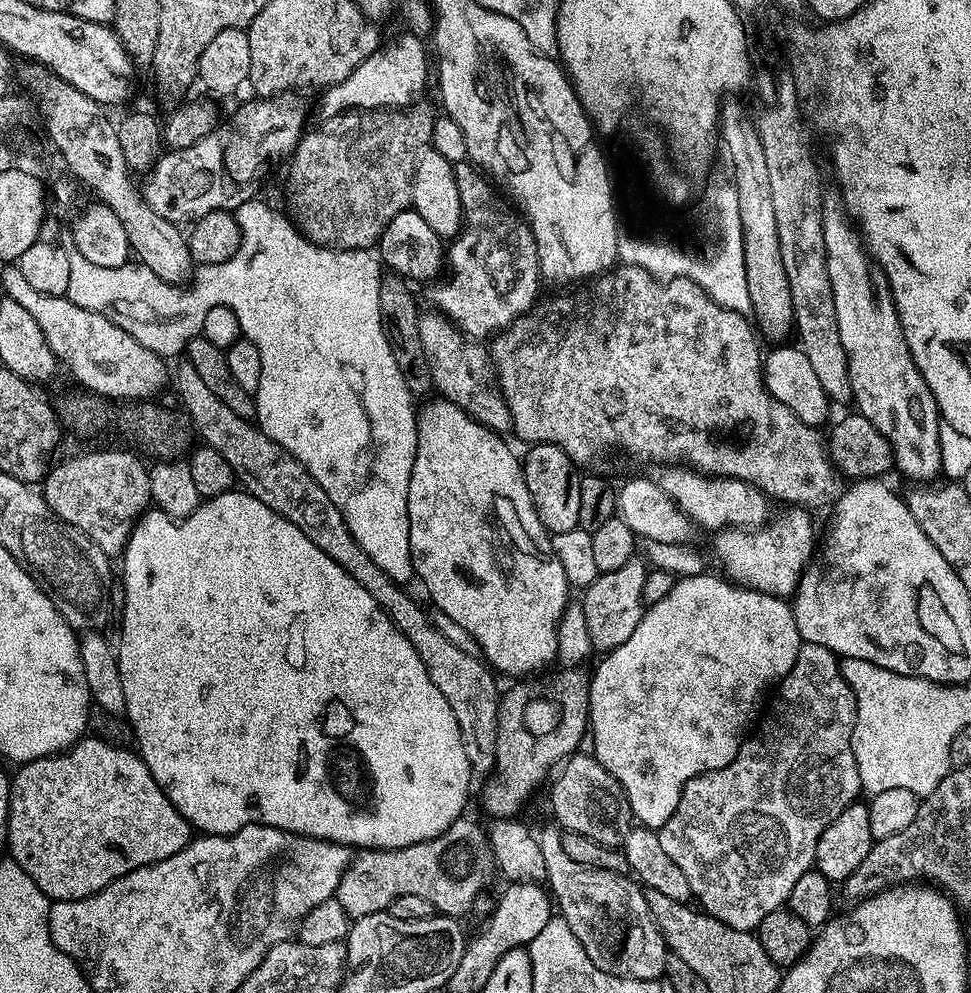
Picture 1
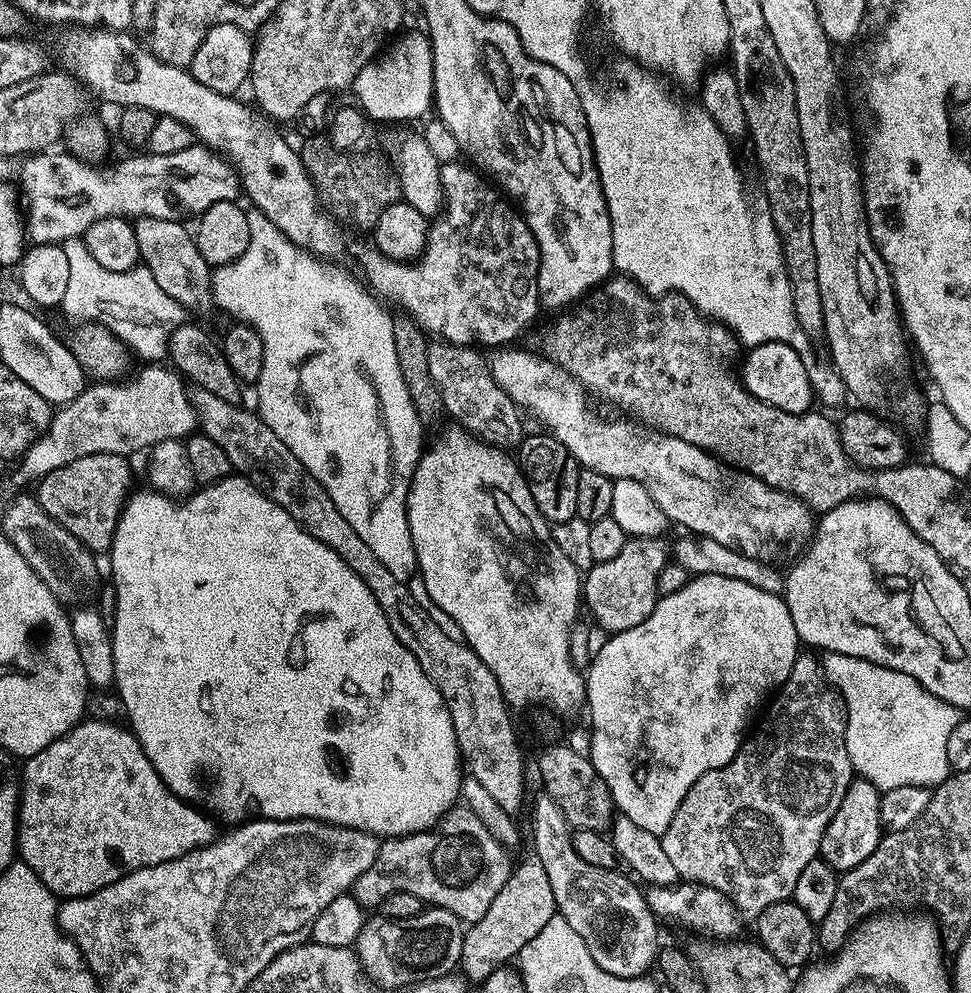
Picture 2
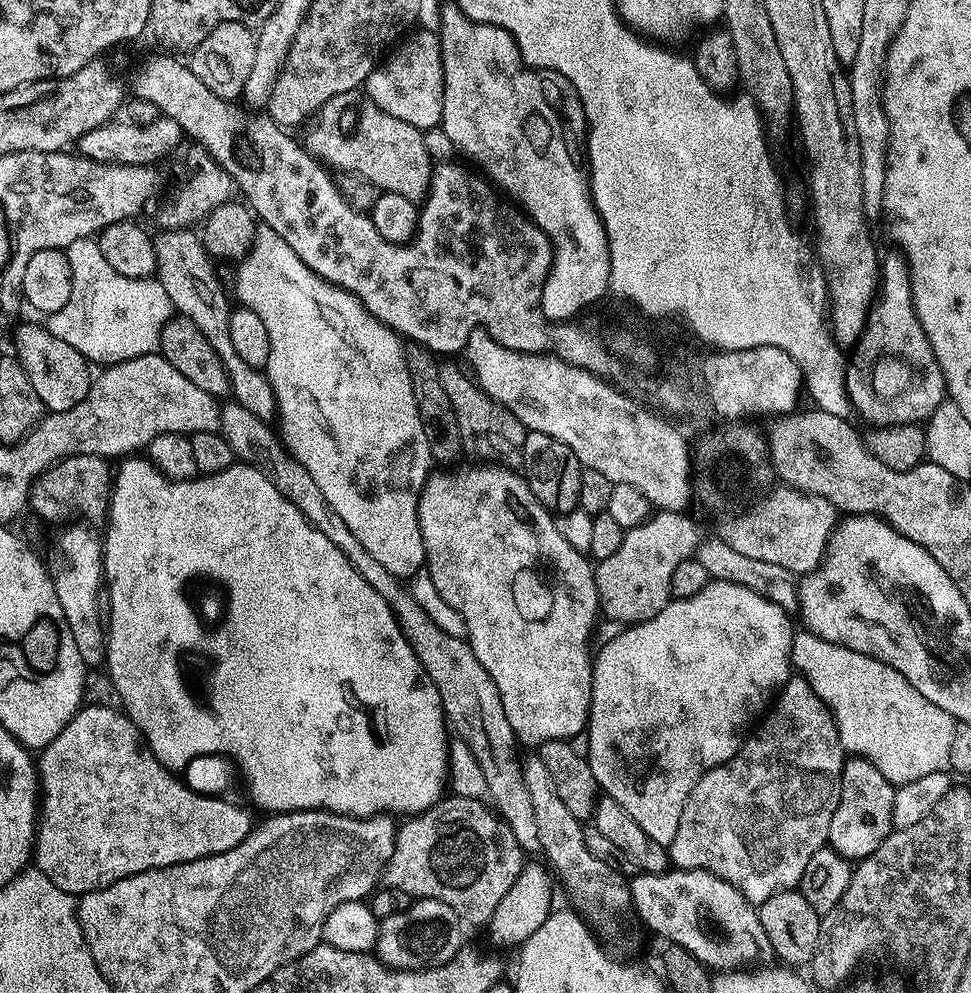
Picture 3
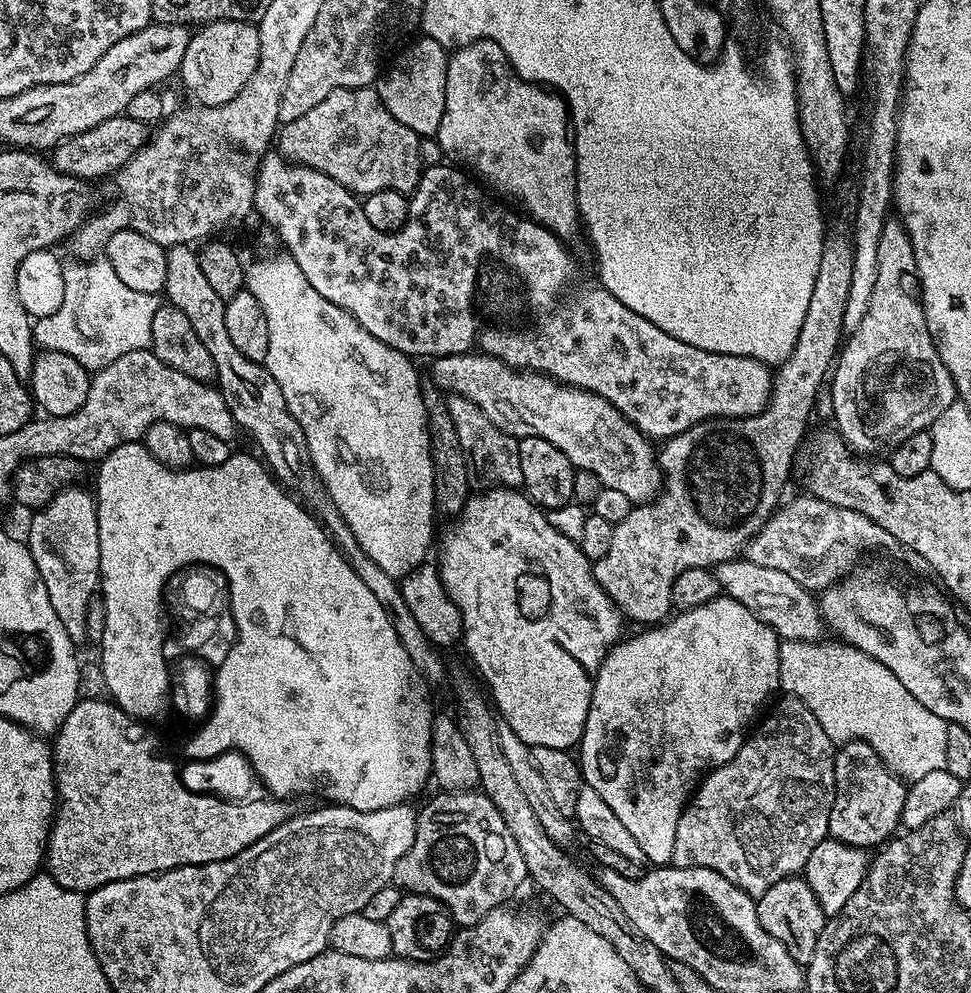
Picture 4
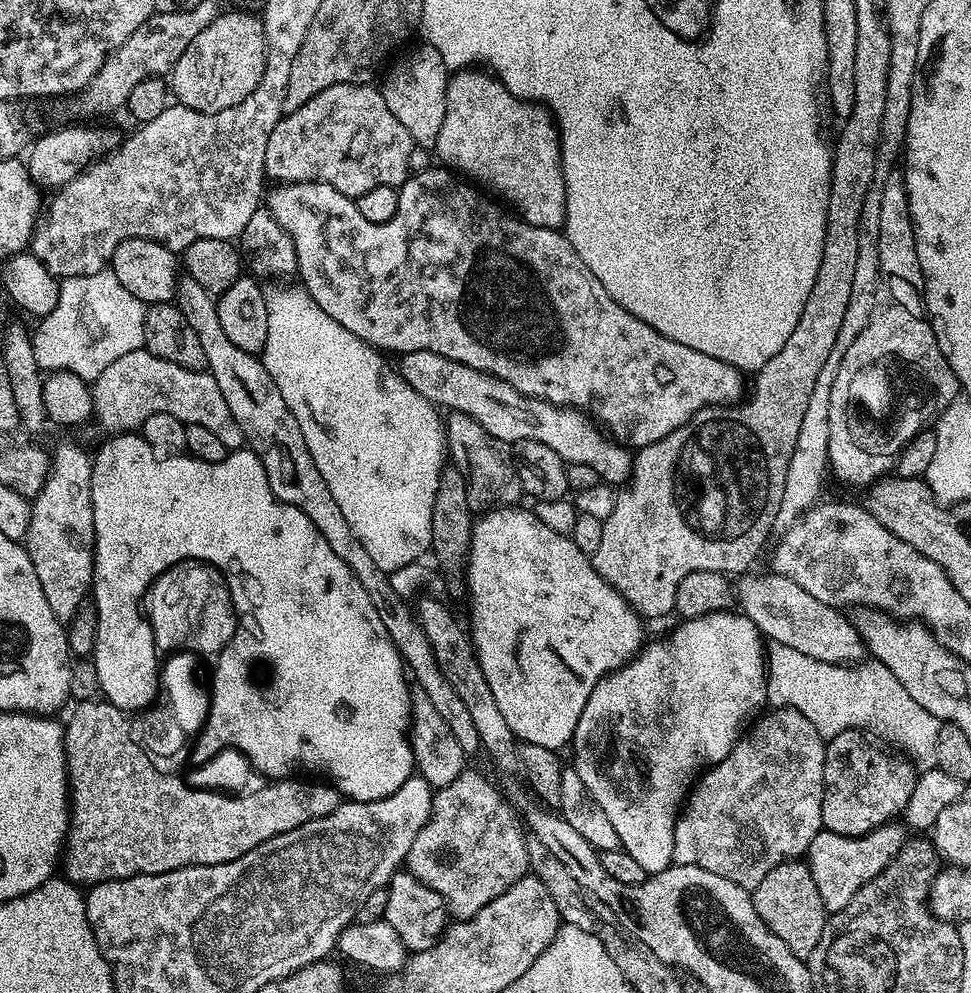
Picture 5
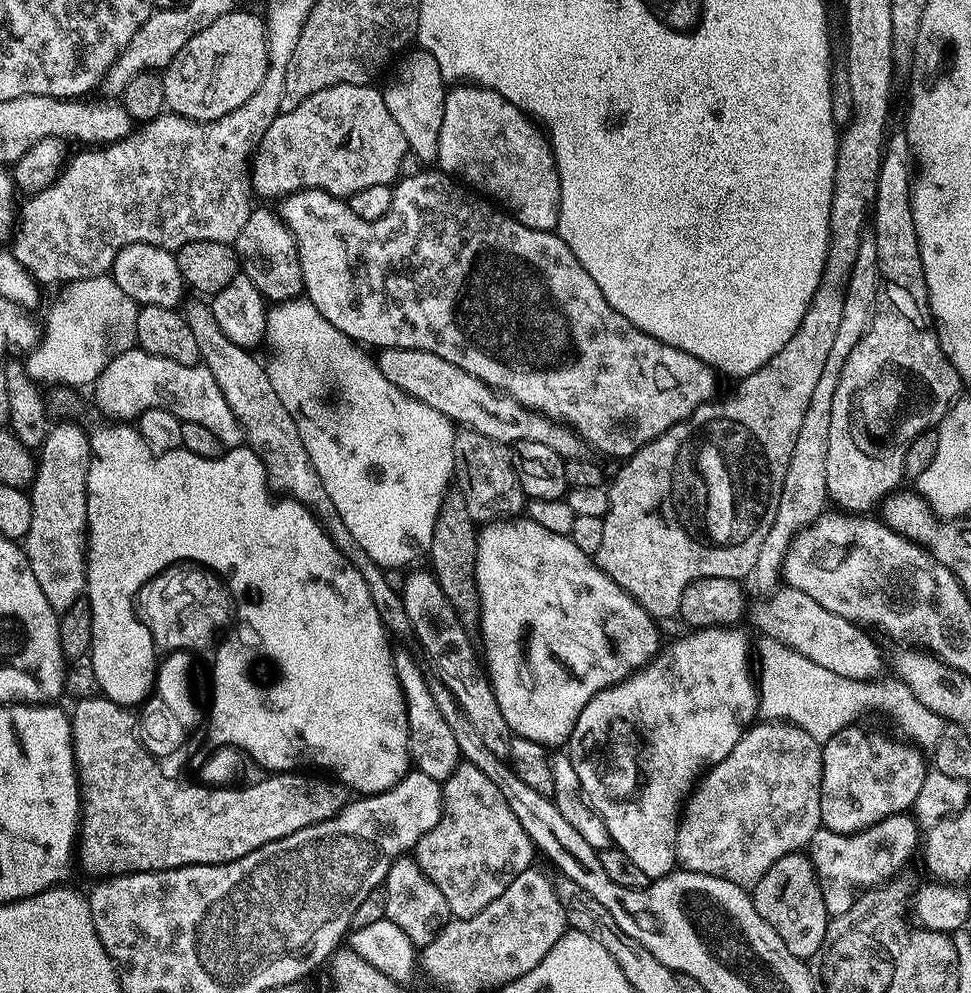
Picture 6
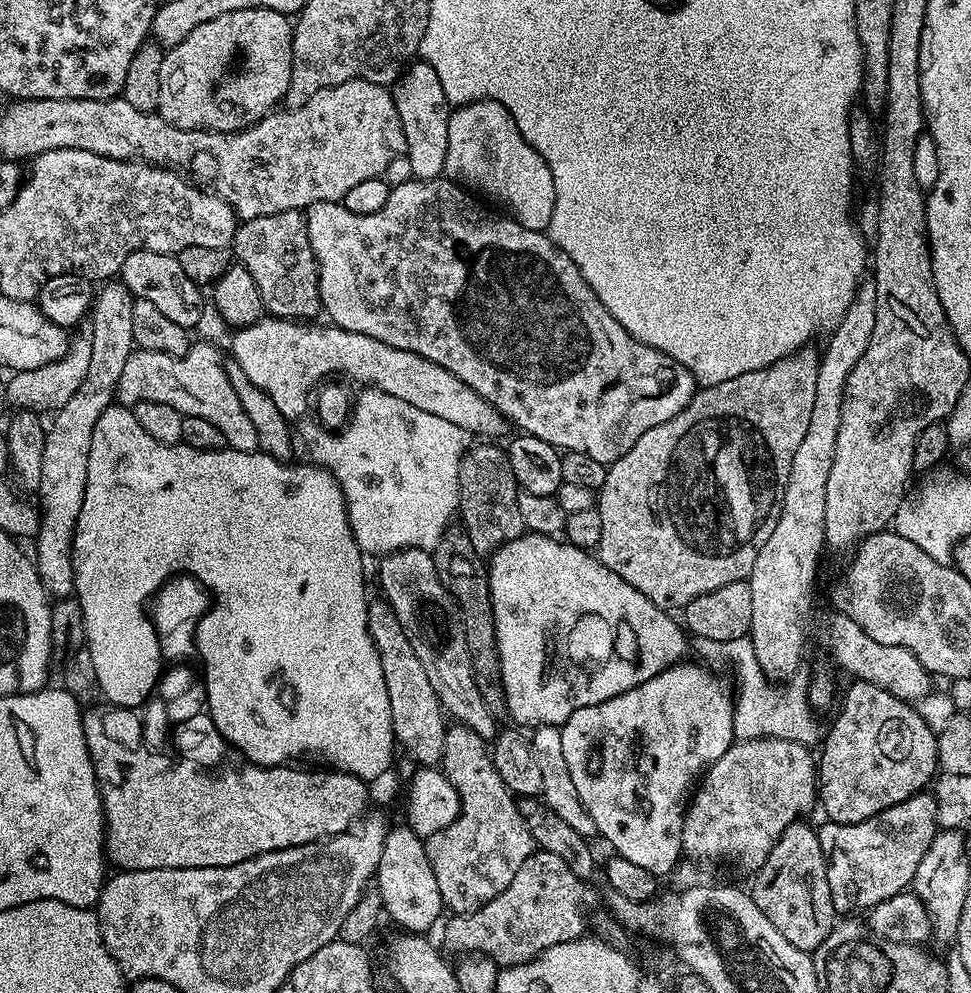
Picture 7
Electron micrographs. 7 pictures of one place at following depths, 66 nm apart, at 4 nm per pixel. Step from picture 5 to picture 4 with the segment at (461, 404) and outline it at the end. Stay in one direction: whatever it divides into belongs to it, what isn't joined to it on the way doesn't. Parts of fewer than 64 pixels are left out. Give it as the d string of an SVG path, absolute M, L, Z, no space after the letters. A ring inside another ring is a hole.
M473 350L471 352L463 352L462 354L454 354L453 356L438 356L431 361L432 364L432 380L431 383L439 388L445 394L455 394L466 398L470 402L474 402L474 406L478 406L478 410L482 410L482 414L486 414L486 418L490 418L490 422L494 422L494 426L498 426L503 432L511 432L517 438L525 436L537 436L538 438L546 438L546 442L554 442L554 446L558 446L558 450L562 450L562 454L566 454L566 458L570 458L572 467L581 472L592 472L598 478L601 486L610 490L622 490L622 494L626 494L626 498L633 502L647 502L657 495L662 488L662 473L658 467L658 452L654 447L653 441L644 433L634 427L629 420L626 420L621 412L614 406L610 406L610 402L606 402L598 394L587 392L581 388L569 388L567 384L560 383L559 380L552 379L538 372L530 372L519 368L512 368L508 364L503 364L496 356L487 356L486 353Z

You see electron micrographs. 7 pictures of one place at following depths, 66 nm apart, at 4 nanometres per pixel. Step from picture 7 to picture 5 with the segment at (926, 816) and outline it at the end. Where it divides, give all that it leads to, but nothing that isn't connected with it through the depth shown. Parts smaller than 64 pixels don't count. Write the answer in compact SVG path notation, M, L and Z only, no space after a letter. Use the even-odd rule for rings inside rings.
M889 822L864 836L843 836L821 830L812 839L806 853L806 863L814 878L814 886L818 886L825 913L840 912L850 902L850 898L854 898L854 894L866 886L866 882L882 874L884 868L894 862L906 843L904 832L906 828L903 823Z

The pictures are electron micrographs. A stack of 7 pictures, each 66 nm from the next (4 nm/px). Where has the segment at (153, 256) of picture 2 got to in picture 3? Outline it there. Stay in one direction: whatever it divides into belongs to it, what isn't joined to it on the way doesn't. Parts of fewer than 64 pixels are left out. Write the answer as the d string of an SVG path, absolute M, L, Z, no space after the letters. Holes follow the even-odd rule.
M189 229L157 233L153 239L153 249L159 291L160 288L164 291L165 298L176 307L175 311L179 315L190 318L190 322L198 326L198 330L216 351L228 376L231 399L242 405L250 414L254 414L257 420L271 421L271 416L273 419L277 415L276 395L272 393L272 387L265 373L259 368L246 366L246 362L242 362L242 358L234 354L234 346L230 346L228 330L230 303L228 304L219 284L212 280L212 268L208 265L210 257L204 251L197 233Z

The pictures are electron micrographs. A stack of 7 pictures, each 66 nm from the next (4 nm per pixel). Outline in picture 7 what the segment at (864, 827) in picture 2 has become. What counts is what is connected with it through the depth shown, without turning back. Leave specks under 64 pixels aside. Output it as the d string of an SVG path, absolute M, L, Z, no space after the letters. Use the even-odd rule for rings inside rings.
M853 679L852 685L848 688L848 693L844 696L844 701L840 704L840 713L832 720L832 729L827 729L826 735L822 740L822 747L818 752L818 804L829 821L834 824L853 824L854 822L866 822L866 818L874 818L882 810L886 810L895 804L906 802L906 798L916 795L917 792L923 792L933 783L934 777L938 772L936 763L936 733L932 727L926 723L920 715L916 713L915 707L907 700L900 700L894 694L890 694L884 688L874 686L865 680Z

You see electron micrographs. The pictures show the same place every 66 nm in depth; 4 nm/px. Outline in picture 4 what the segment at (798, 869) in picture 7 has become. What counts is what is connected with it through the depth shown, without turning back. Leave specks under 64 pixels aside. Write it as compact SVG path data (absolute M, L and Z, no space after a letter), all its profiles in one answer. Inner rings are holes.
M793 874L774 882L756 900L756 913L758 922L762 922L762 930L766 930L770 938L778 938L778 942L786 946L786 954L790 954L794 962L806 966L810 958L814 958L814 946L818 946L826 917L822 906L818 906L818 898L814 898L814 890L810 890L803 875Z

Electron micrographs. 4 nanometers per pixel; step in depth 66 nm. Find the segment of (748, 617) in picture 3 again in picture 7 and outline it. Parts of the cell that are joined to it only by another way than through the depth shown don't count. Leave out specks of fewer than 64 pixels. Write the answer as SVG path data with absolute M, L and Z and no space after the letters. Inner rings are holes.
M700 662L688 663L673 664L662 674L634 686L634 690L626 690L606 702L570 714L570 718L560 728L562 755L566 758L566 766L570 769L570 778L574 782L574 790L578 790L578 798L582 798L582 806L586 806L590 818L594 818L597 833L601 837L604 835L612 843L613 849L611 851L615 855L630 858L630 862L634 862L637 866L643 866L645 870L650 870L650 874L654 874L657 878L664 878L668 871L669 875L681 863L684 850L684 843L682 842L684 813L694 785L698 778L703 777L704 773L712 767L712 764L718 762L718 758L722 758L722 754L726 754L728 747L734 743L733 693L731 691L728 693L727 686L715 676L717 673L711 667Z

